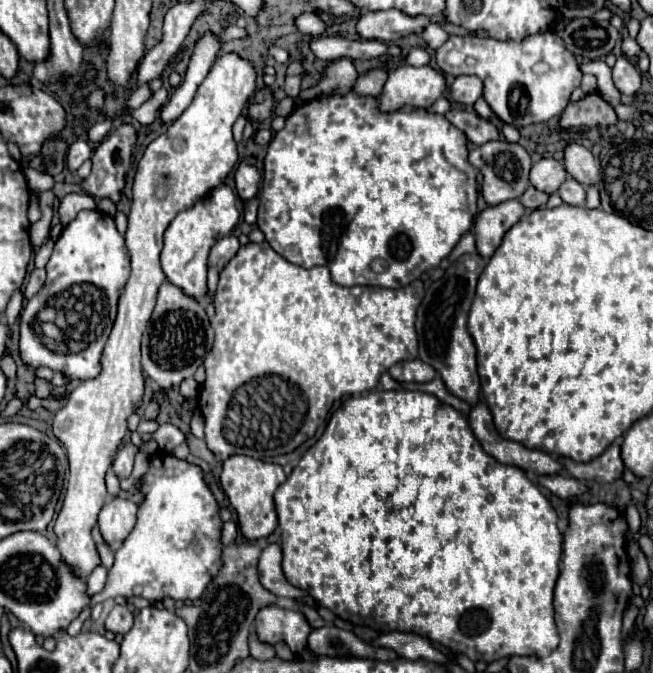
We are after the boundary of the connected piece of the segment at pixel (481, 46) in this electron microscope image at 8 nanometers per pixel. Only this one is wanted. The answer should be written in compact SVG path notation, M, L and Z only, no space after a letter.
M545 32L537 36L529 36L523 42L501 42L493 38L477 38L477 36L451 36L439 50L437 50L437 66L443 74L477 74L483 80L483 98L487 104L495 110L495 114L501 120L511 120L517 128L549 122L553 116L561 116L565 106L569 104L569 98L575 90L575 86L581 84L583 72L579 68L579 62L567 46L563 46L563 40L555 32Z

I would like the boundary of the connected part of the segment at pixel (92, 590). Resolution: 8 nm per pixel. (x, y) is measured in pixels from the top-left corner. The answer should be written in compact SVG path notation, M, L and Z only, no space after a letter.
M97 566L86 581L87 593L89 596L100 593L106 584L107 569L104 566Z

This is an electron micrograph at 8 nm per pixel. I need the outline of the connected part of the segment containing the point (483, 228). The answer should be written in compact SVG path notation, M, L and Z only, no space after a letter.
M519 200L485 208L477 216L473 226L473 232L477 238L477 252L483 258L491 258L493 252L499 248L503 234L507 234L507 230L511 230L511 226L515 226L515 222L523 218L523 214L525 214L525 208L521 206Z

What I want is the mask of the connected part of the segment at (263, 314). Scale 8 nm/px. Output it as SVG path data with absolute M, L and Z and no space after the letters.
M267 242L263 244L249 244L239 248L237 256L223 268L219 276L219 286L215 292L215 310L217 314L211 320L211 326L215 330L215 342L205 358L205 370L207 378L201 384L199 390L199 410L205 418L205 440L209 450L219 458L227 460L231 454L243 454L251 458L265 458L265 456L279 456L293 452L297 446L301 446L307 438L315 436L317 428L325 422L331 404L341 398L343 394L363 394L367 390L373 390L379 384L379 378L383 372L387 372L395 362L417 358L417 332L415 332L415 312L417 304L423 300L423 282L415 280L413 284L407 284L399 290L387 290L381 286L353 286L343 288L331 282L329 268L327 266L315 266L311 270L305 270L301 266L289 264L283 256L279 256Z

